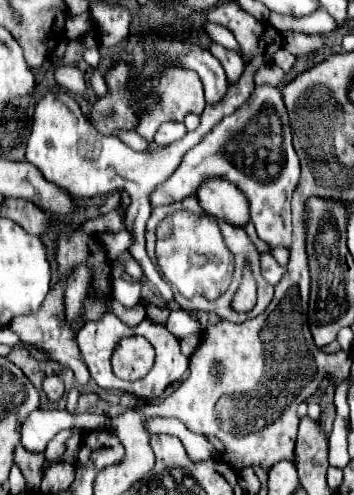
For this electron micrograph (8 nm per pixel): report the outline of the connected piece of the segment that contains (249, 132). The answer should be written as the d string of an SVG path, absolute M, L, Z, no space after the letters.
M257 86L237 112L215 124L215 128L183 156L177 170L151 192L149 202L155 208L195 196L197 188L209 178L225 178L245 192L251 202L251 222L261 240L273 248L291 246L289 200L299 182L299 158L291 144L291 126L279 88Z

